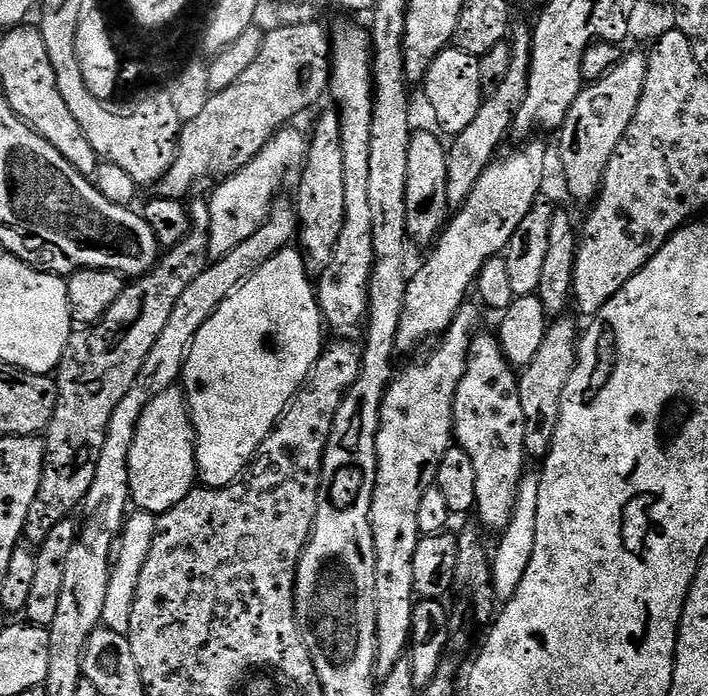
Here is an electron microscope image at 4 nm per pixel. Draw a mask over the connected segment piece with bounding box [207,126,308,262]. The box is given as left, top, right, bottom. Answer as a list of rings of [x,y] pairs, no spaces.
[[[285,126],[272,137],[272,140],[242,170],[221,179],[220,184],[212,192],[212,200],[207,203],[210,210],[210,226],[208,227],[208,259],[215,262],[226,258],[234,246],[242,246],[246,238],[254,238],[258,230],[268,221],[272,206],[278,199],[280,187],[288,176],[288,168],[301,163],[308,154],[308,140],[292,126]]]

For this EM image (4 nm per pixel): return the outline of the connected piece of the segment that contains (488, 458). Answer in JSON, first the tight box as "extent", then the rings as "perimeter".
{"extent":[452,335,526,530],"perimeter":[[[495,335],[472,338],[462,382],[456,391],[452,415],[455,443],[474,462],[476,508],[485,529],[503,530],[516,510],[516,493],[526,475],[524,439],[526,422],[520,401],[520,382]]]}

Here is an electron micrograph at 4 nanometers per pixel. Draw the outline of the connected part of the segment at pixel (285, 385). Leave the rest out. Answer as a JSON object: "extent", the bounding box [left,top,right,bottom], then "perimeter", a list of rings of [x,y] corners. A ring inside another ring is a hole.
{"extent":[182,247,326,488],"perimeter":[[[295,247],[283,248],[210,314],[206,326],[192,340],[184,363],[182,387],[196,431],[196,471],[203,487],[227,488],[245,475],[244,467],[253,463],[262,442],[288,411],[318,362],[326,344],[325,329],[318,296],[307,274],[303,255]]]}

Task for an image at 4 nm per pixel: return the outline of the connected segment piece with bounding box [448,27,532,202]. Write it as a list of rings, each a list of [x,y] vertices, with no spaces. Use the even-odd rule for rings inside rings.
[[[527,27],[520,28],[517,32],[515,29],[510,36],[510,70],[506,78],[502,78],[502,82],[493,92],[485,95],[484,104],[478,110],[478,118],[474,118],[474,122],[470,122],[470,126],[466,126],[466,130],[462,130],[451,141],[448,154],[448,186],[453,201],[463,201],[469,190],[478,182],[478,178],[482,178],[488,165],[501,151],[500,143],[507,138],[508,132],[510,136],[513,131],[518,110],[522,102],[526,102],[526,90],[530,86],[531,61],[531,31]]]

